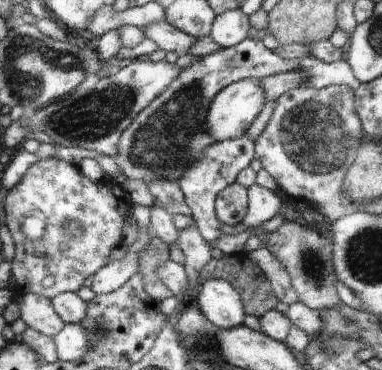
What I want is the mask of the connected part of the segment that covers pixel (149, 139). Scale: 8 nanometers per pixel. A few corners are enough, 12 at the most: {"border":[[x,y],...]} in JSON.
{"border":[[261,40],[196,57],[122,132],[127,179],[177,181],[223,88],[293,71]]}

